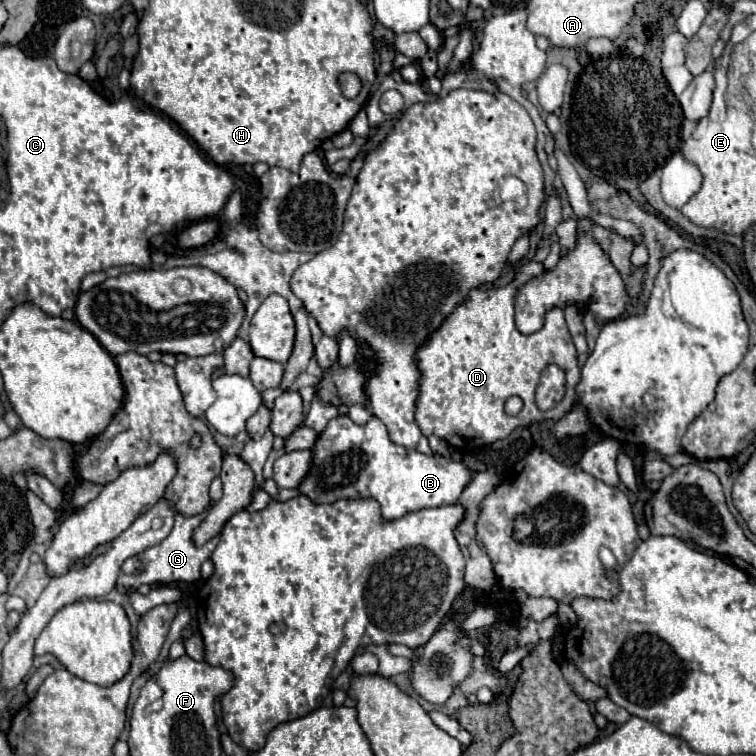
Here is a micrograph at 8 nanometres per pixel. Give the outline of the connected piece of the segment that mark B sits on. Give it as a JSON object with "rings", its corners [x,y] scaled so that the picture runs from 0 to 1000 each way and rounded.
{"rings":[[[446,549],[411,591],[411,620],[393,649],[414,665],[496,660],[504,668],[504,687],[520,689],[544,676],[604,665],[623,631],[626,623],[612,615],[610,599],[567,604],[549,594],[522,589],[512,575],[512,565],[499,552],[491,552],[483,562],[470,562],[459,549]]]}

